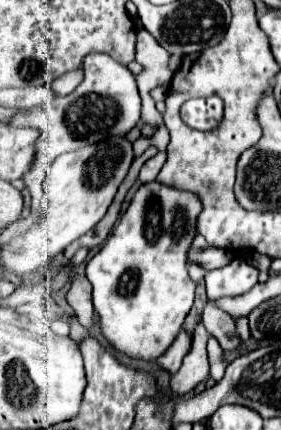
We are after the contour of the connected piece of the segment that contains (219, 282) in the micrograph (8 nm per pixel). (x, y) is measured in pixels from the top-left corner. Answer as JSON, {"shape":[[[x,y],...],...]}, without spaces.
{"shape":[[[244,258],[232,260],[228,266],[206,274],[208,298],[238,296],[248,292],[258,282],[258,270]]]}

